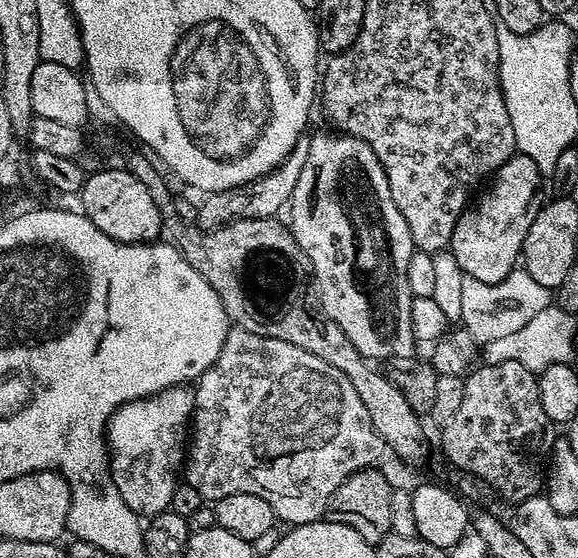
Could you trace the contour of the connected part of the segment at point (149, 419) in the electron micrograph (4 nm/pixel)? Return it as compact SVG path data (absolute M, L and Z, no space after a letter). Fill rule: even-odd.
M189 386L165 388L153 396L132 400L110 416L109 428L117 428L117 437L111 440L113 481L123 502L133 512L152 518L169 508L187 455L193 393L194 389Z

